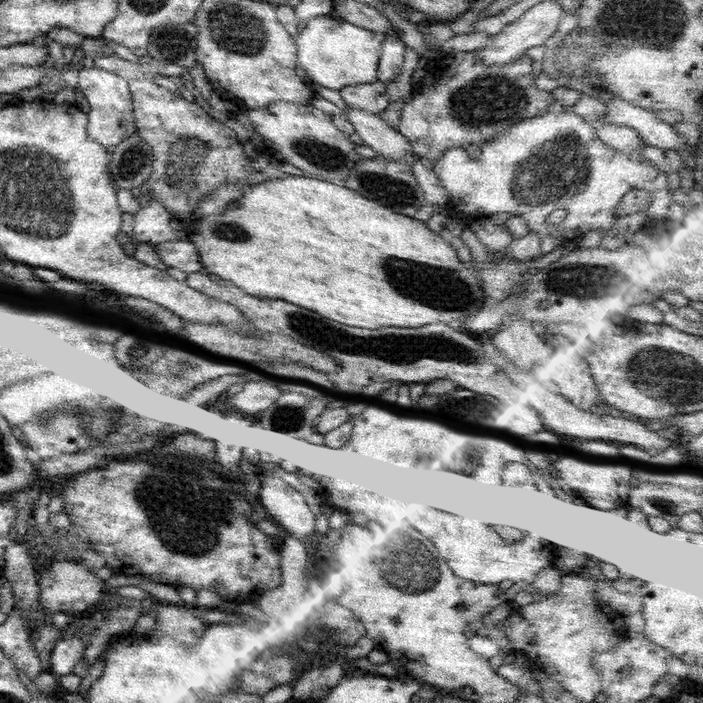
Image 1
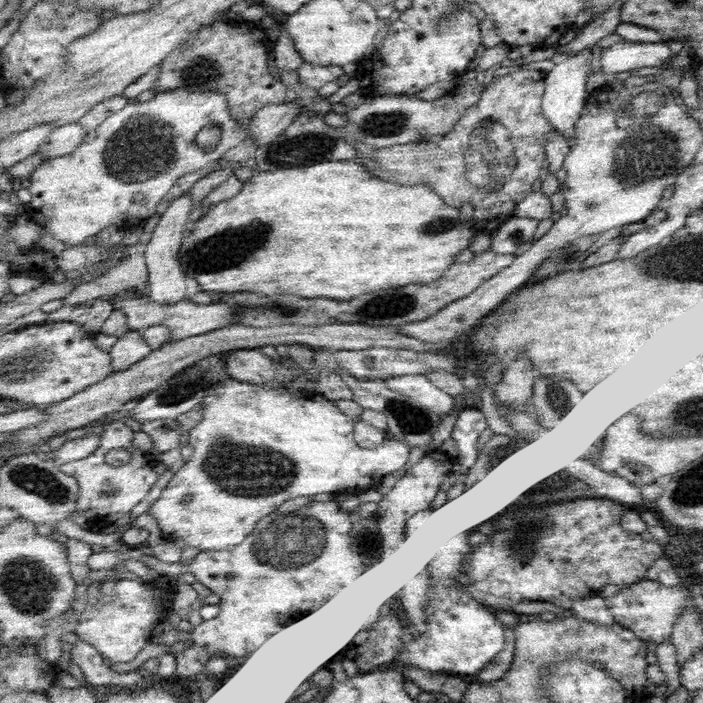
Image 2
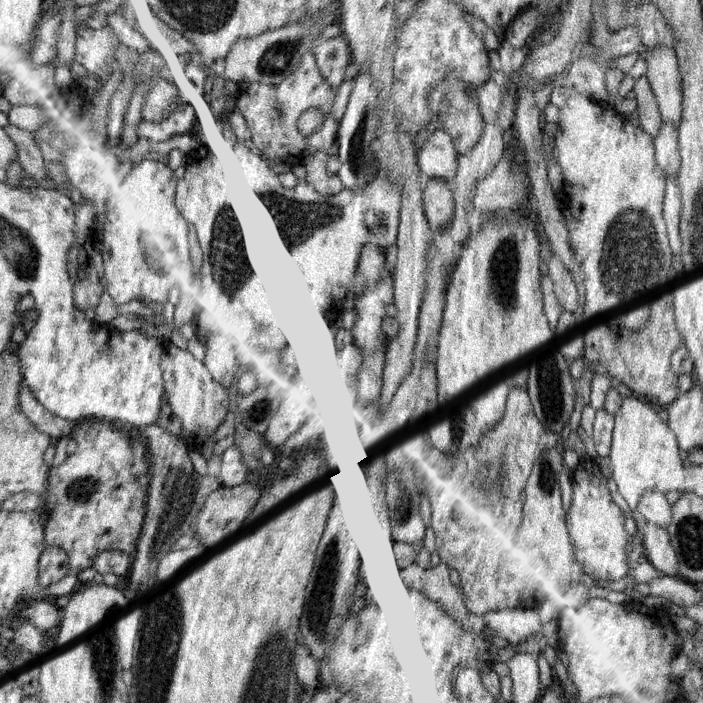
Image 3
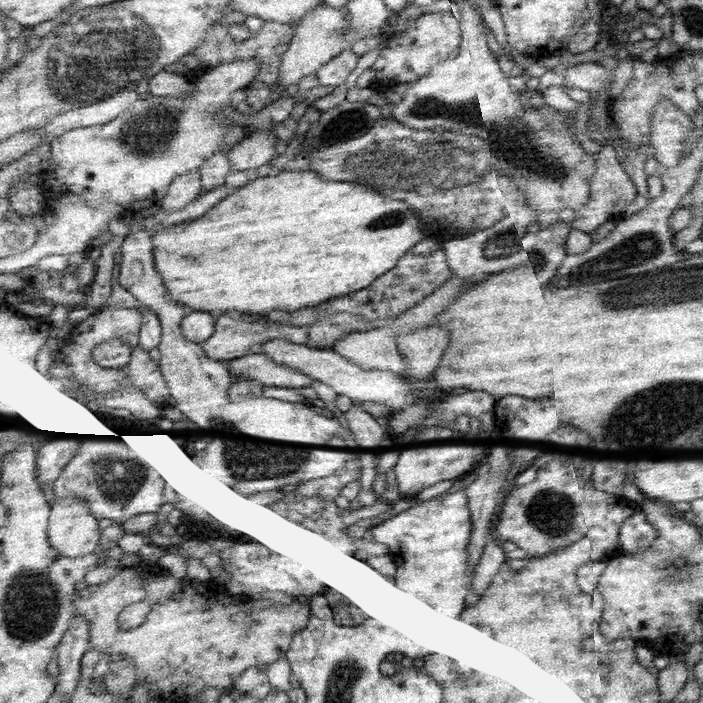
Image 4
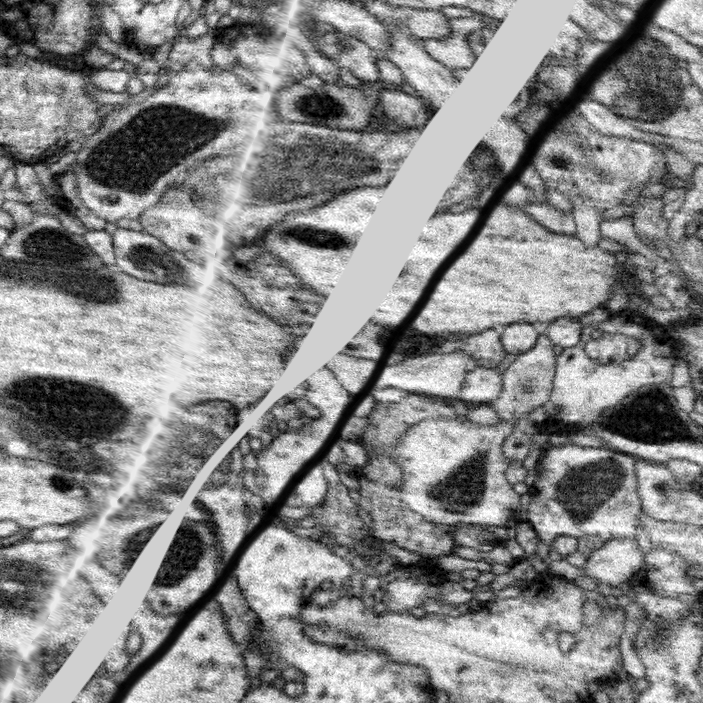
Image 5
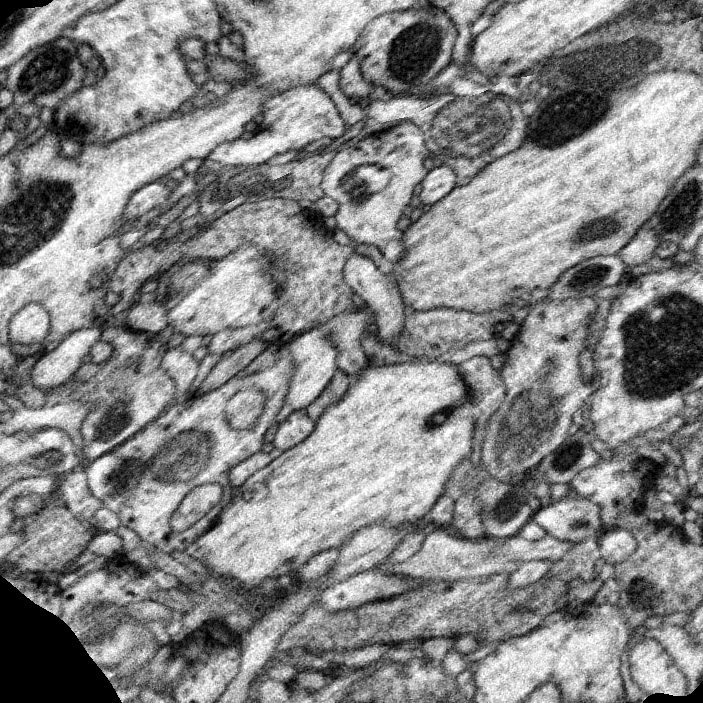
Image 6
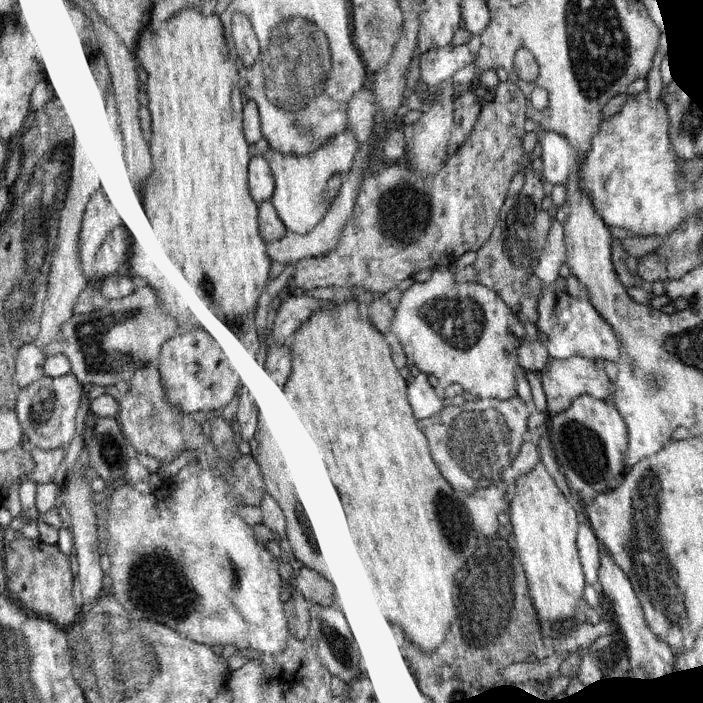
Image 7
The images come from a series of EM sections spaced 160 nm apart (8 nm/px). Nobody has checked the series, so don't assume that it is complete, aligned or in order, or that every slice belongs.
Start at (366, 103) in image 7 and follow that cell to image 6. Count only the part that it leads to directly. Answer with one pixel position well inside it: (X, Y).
(228, 366)

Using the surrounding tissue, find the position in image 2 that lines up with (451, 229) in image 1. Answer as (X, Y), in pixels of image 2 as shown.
(227, 187)

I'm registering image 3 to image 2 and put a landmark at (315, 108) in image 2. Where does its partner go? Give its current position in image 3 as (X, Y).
(577, 404)

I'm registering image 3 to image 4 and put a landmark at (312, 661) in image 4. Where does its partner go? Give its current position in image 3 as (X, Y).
(39, 213)

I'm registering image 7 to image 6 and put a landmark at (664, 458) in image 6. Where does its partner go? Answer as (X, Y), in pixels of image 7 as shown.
(56, 528)

